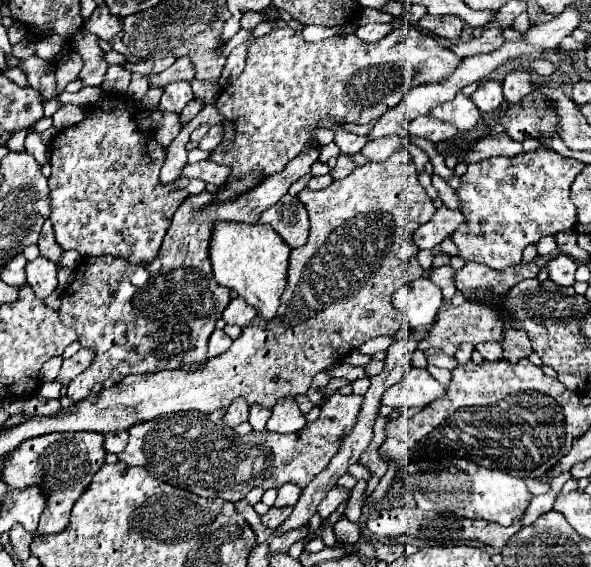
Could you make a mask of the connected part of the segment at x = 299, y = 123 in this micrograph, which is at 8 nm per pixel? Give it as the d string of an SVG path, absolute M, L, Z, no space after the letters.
M288 26L272 30L252 40L244 72L236 82L224 86L214 102L224 116L224 134L208 160L230 168L224 186L246 174L268 178L304 152L322 120L368 124L396 106L412 86L446 80L460 62L456 54L416 26L400 26L372 44L362 42L356 34L310 44Z

